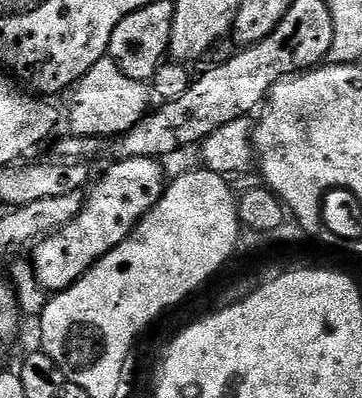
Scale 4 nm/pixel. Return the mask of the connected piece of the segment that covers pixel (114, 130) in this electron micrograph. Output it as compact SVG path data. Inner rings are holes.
M105 55L81 81L77 81L71 90L72 106L68 109L68 125L78 137L98 137L109 139L128 133L132 127L143 120L150 112L148 104L154 101L149 86L143 81L130 79L118 71L118 63ZM149 93L149 94L148 94Z

